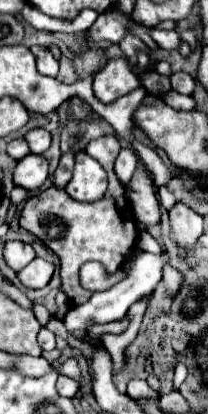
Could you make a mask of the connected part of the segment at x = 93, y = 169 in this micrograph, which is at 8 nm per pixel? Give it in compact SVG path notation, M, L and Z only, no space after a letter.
M84 151L76 155L76 165L74 165L74 175L70 183L66 185L66 191L78 199L78 201L96 201L98 197L98 177L102 173L102 167L88 157Z

